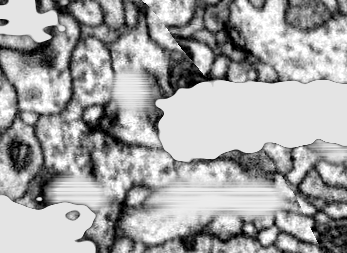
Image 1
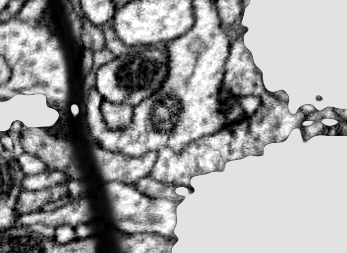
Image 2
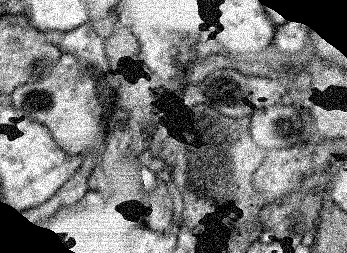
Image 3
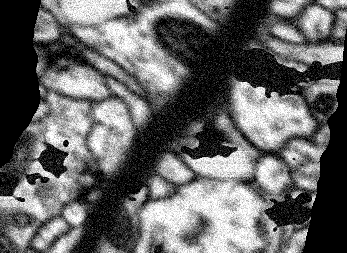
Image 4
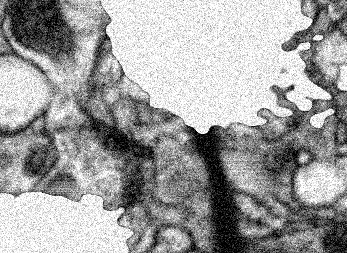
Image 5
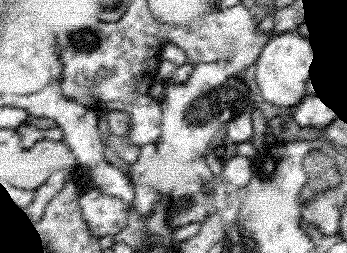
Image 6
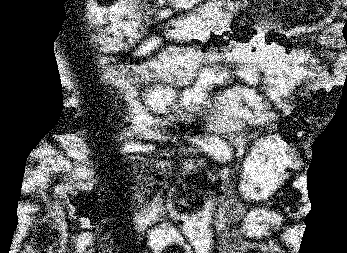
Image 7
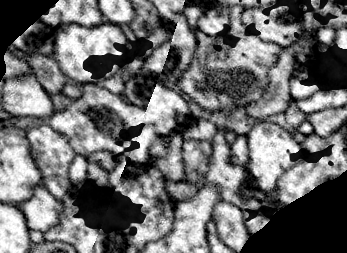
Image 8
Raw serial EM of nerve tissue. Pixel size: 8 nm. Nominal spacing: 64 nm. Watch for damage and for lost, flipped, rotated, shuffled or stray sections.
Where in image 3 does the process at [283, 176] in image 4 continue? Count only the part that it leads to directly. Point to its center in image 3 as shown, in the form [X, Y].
[292, 37]

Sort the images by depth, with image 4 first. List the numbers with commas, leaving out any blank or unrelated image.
4, 2, 1, 6, 8, 5, 3, 7

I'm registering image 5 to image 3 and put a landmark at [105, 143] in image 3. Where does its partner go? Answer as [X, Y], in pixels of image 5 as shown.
[144, 181]

